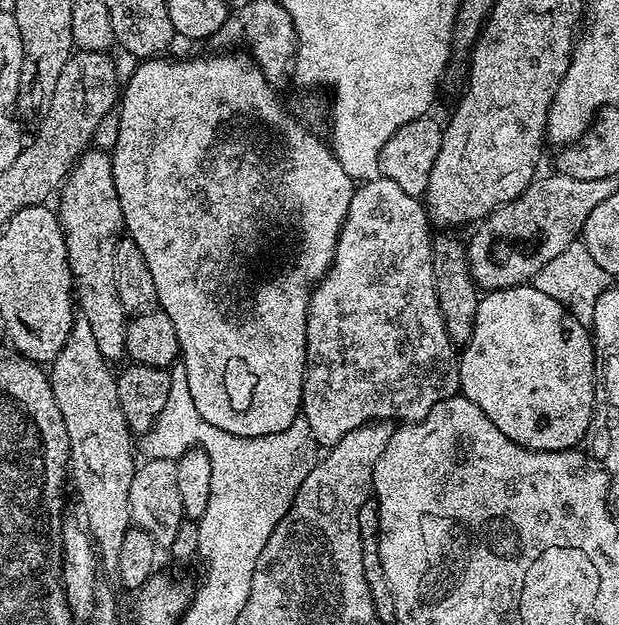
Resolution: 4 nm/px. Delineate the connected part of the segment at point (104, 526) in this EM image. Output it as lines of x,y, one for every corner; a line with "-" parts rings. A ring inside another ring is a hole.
75,318
72,329
68,333
68,341
64,341
64,349
49,364
48,374
52,393
56,397
56,405
60,405
60,413
64,417
64,429
68,433
70,446
70,466
68,468
72,487
78,490
78,499
82,502
82,511
86,514
85,530
96,544
96,555
100,567
110,574
117,576
120,561
120,545
124,541
124,533
132,526
128,493
132,490
132,477
136,466
134,451
130,448
132,432
124,421
124,409
120,409
120,397
116,393
118,384
115,372
110,372
111,364
100,353
96,346
96,336
92,334
92,325
84,318

